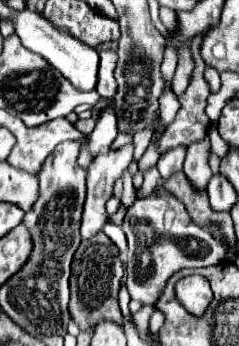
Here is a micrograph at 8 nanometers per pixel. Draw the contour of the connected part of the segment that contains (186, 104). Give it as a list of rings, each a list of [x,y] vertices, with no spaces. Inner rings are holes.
[[[197,34],[191,39],[191,53],[195,59],[195,69],[191,78],[191,83],[187,88],[185,94],[177,97],[179,103],[181,103],[181,109],[177,111],[177,117],[173,123],[169,123],[165,127],[165,131],[159,135],[157,139],[157,151],[159,155],[167,153],[171,147],[177,147],[177,145],[183,145],[183,147],[189,147],[191,143],[197,143],[197,141],[203,141],[205,135],[207,135],[207,127],[209,127],[209,117],[205,115],[205,107],[207,107],[207,97],[209,97],[209,85],[204,79],[204,70],[206,68],[205,62],[200,55],[200,45],[202,41],[202,34]]]

